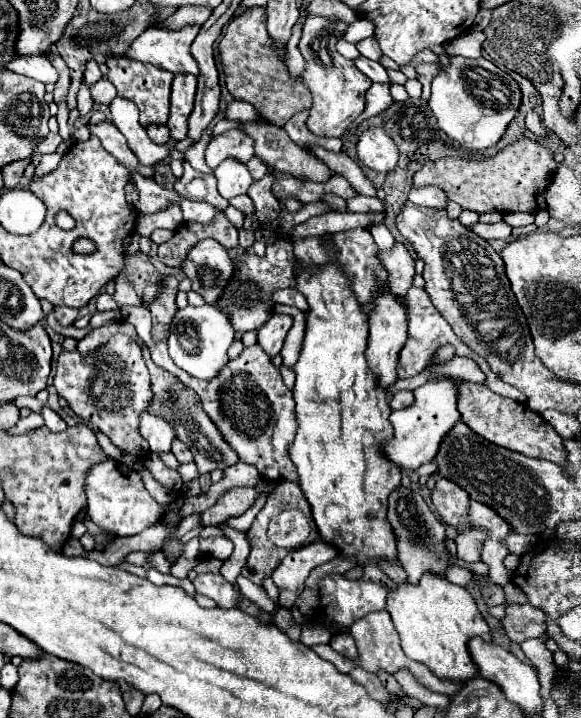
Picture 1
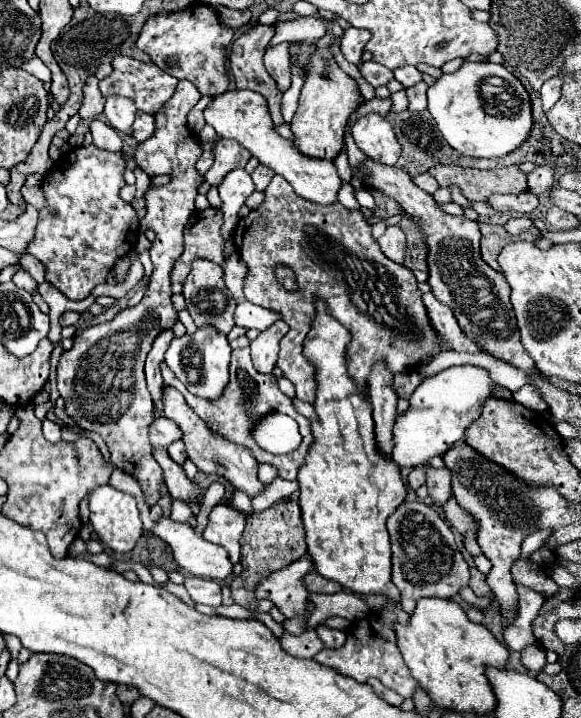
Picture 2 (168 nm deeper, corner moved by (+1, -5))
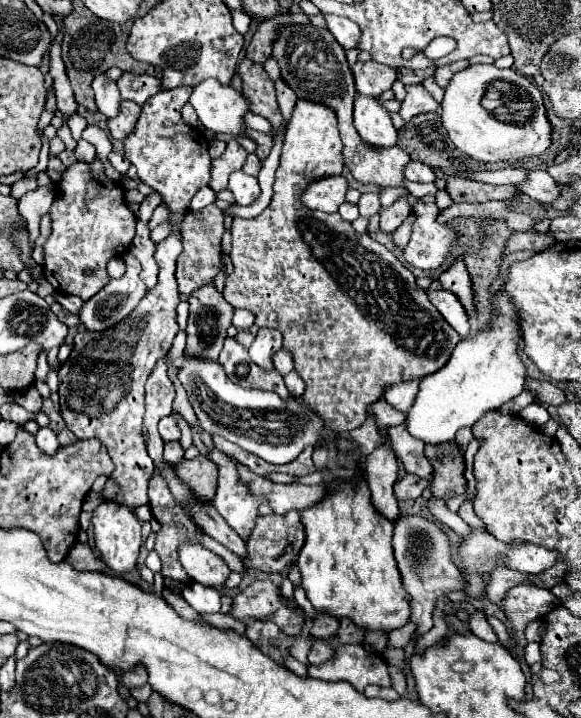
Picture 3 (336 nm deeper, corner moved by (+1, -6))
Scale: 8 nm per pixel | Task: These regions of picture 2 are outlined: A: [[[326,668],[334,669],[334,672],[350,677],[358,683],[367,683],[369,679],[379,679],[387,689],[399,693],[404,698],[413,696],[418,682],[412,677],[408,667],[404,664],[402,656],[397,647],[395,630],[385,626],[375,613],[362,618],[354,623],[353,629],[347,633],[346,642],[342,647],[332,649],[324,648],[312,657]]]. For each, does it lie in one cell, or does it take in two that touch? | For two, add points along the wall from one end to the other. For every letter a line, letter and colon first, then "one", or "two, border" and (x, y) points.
A: one

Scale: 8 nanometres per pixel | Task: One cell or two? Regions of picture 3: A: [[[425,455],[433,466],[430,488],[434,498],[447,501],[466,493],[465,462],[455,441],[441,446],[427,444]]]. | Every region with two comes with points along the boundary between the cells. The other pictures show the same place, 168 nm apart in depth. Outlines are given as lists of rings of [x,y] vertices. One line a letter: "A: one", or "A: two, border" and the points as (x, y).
A: one

